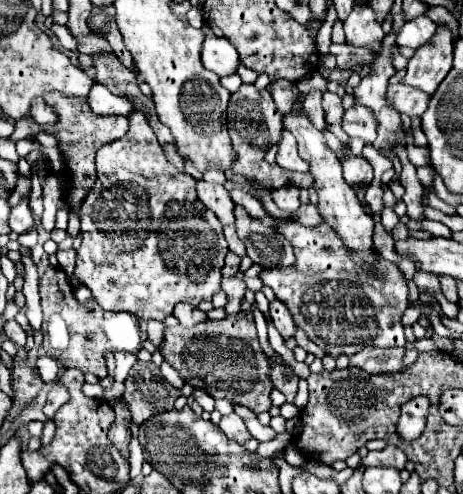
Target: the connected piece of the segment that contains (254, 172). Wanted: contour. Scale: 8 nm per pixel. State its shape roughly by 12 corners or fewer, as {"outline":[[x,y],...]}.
{"outline":[[243,84],[231,94],[233,170],[269,190],[313,186],[265,162],[283,116],[269,90]]}

